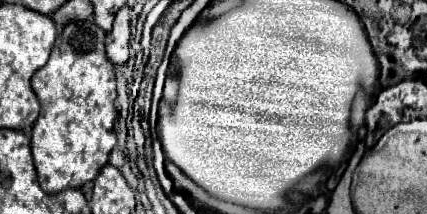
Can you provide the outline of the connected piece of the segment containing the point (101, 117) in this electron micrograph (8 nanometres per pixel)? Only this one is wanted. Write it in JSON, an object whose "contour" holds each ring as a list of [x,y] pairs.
{"contour":[[[71,22],[57,36],[49,62],[31,78],[41,110],[31,134],[31,154],[43,192],[81,188],[97,178],[117,144],[115,72],[105,56],[105,32],[93,22]]]}

